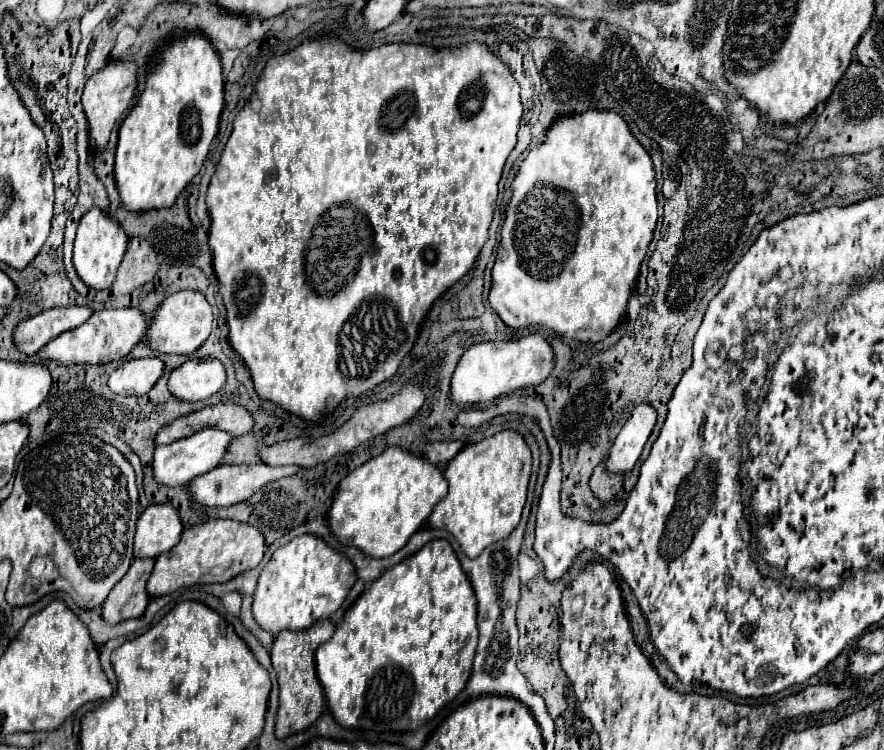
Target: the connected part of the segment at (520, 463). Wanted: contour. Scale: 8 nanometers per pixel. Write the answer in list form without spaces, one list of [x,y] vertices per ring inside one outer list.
[[[515,430],[465,446],[445,468],[449,494],[433,508],[427,524],[451,532],[469,558],[477,558],[491,542],[507,538],[521,520],[531,474],[531,450]]]

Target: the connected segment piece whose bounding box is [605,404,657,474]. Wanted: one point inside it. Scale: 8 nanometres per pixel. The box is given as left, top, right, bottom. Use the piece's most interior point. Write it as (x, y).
(626, 449)

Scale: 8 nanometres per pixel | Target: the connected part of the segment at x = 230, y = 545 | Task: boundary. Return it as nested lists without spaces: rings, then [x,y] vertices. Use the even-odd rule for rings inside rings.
[[[207,520],[203,524],[195,524],[191,528],[185,528],[181,534],[181,542],[171,548],[169,552],[163,552],[157,560],[155,560],[155,568],[151,572],[151,578],[147,582],[147,592],[149,596],[157,598],[157,596],[165,596],[171,594],[183,586],[193,586],[193,584],[217,584],[217,582],[227,582],[231,578],[235,578],[237,574],[255,568],[265,552],[265,538],[263,534],[251,526],[251,524],[243,524],[237,520]]]

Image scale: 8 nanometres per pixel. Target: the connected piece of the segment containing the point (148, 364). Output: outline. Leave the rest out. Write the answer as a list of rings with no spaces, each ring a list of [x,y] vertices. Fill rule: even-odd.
[[[137,358],[123,362],[113,374],[109,376],[109,388],[115,394],[125,396],[143,396],[163,372],[163,362],[159,358]]]

